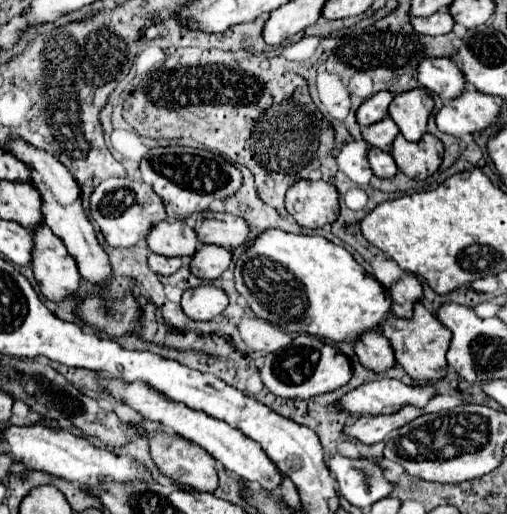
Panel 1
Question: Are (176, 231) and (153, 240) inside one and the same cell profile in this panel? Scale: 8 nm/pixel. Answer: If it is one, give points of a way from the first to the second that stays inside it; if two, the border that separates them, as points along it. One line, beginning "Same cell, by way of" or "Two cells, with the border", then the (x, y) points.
Same cell, by way of (164, 238)

